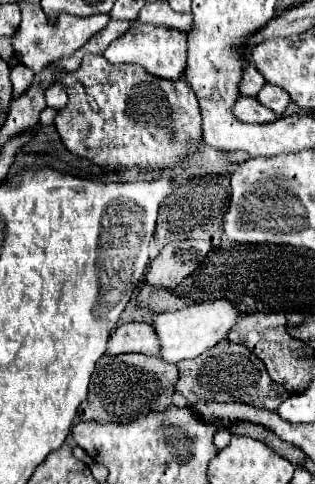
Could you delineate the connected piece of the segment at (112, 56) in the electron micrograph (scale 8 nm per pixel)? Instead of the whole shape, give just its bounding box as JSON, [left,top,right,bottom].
[103,23,185,81]

